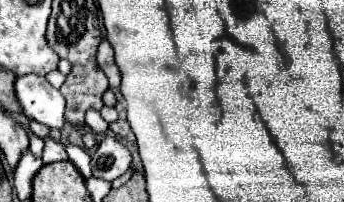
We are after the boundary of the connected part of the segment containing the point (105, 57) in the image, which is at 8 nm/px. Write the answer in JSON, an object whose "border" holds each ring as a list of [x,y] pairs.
{"border":[[[103,40],[99,44],[99,52],[97,52],[97,62],[99,62],[99,68],[105,72],[105,76],[109,78],[109,86],[113,92],[117,92],[119,88],[119,82],[121,82],[121,72],[115,64],[115,58],[113,58],[113,48],[109,44],[109,40]]]}

